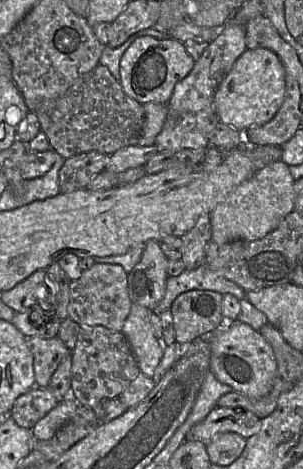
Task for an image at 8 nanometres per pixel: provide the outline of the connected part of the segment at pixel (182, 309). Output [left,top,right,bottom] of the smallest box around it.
[170,290,223,344]

